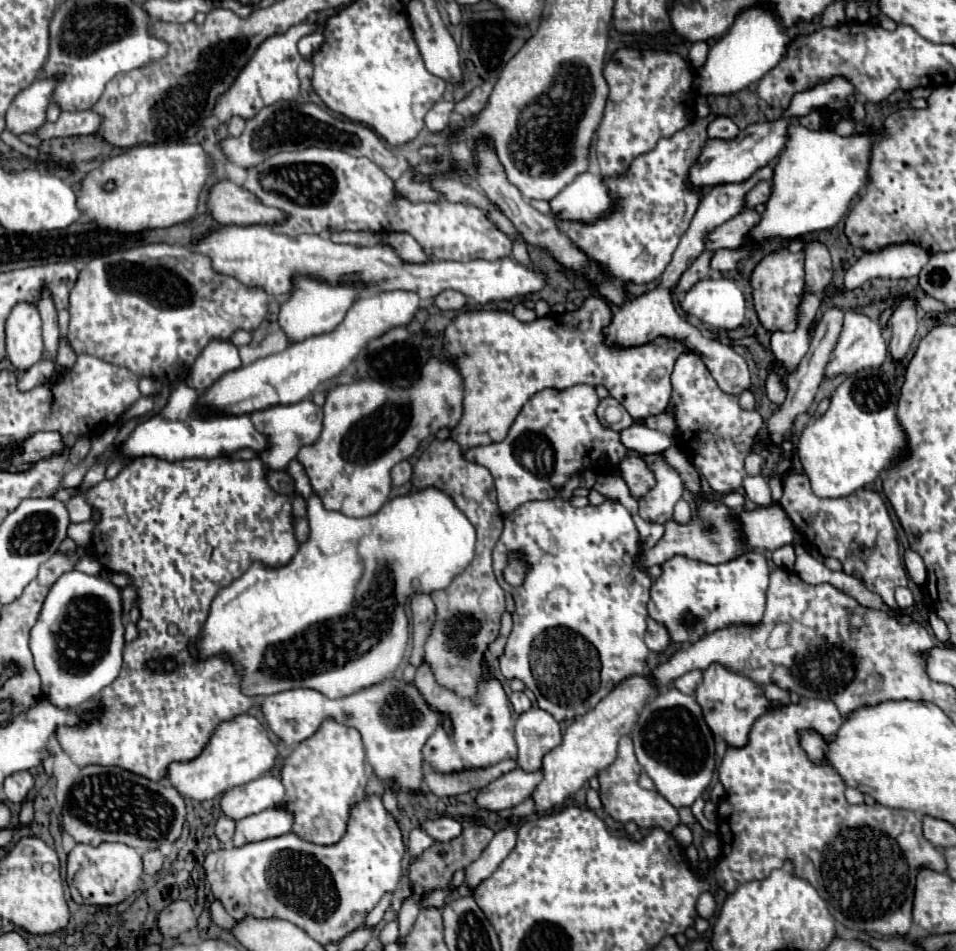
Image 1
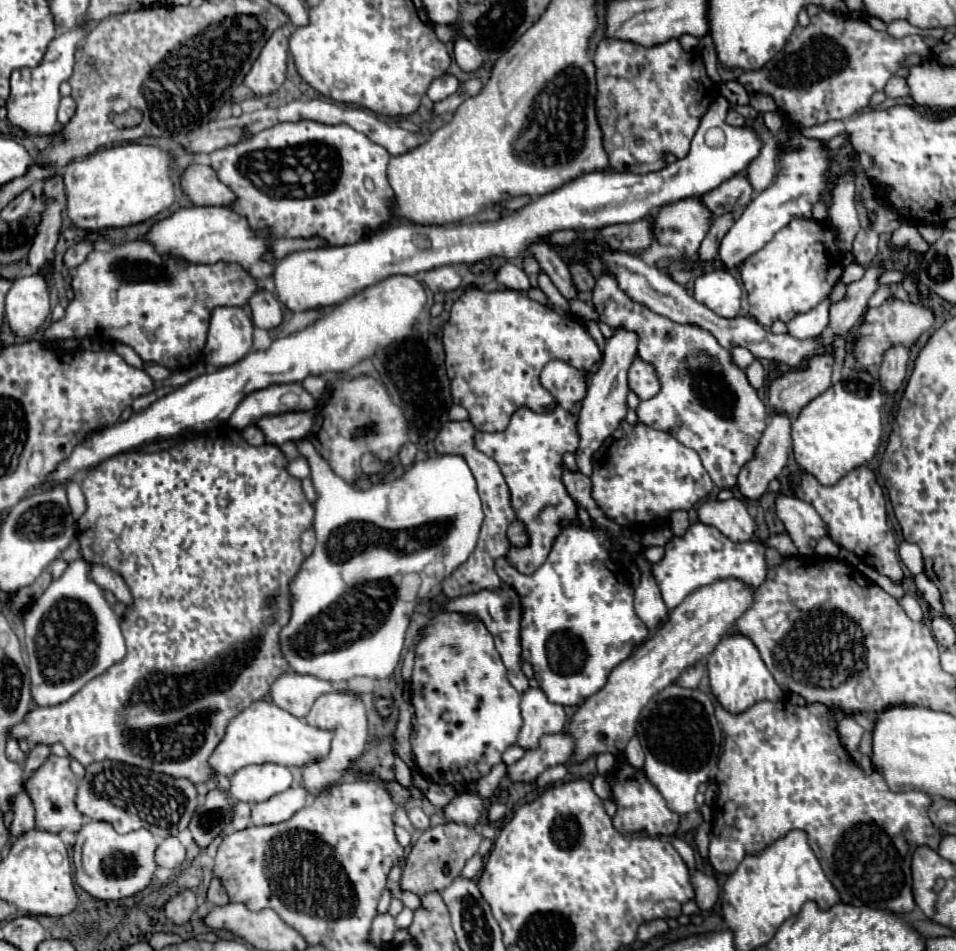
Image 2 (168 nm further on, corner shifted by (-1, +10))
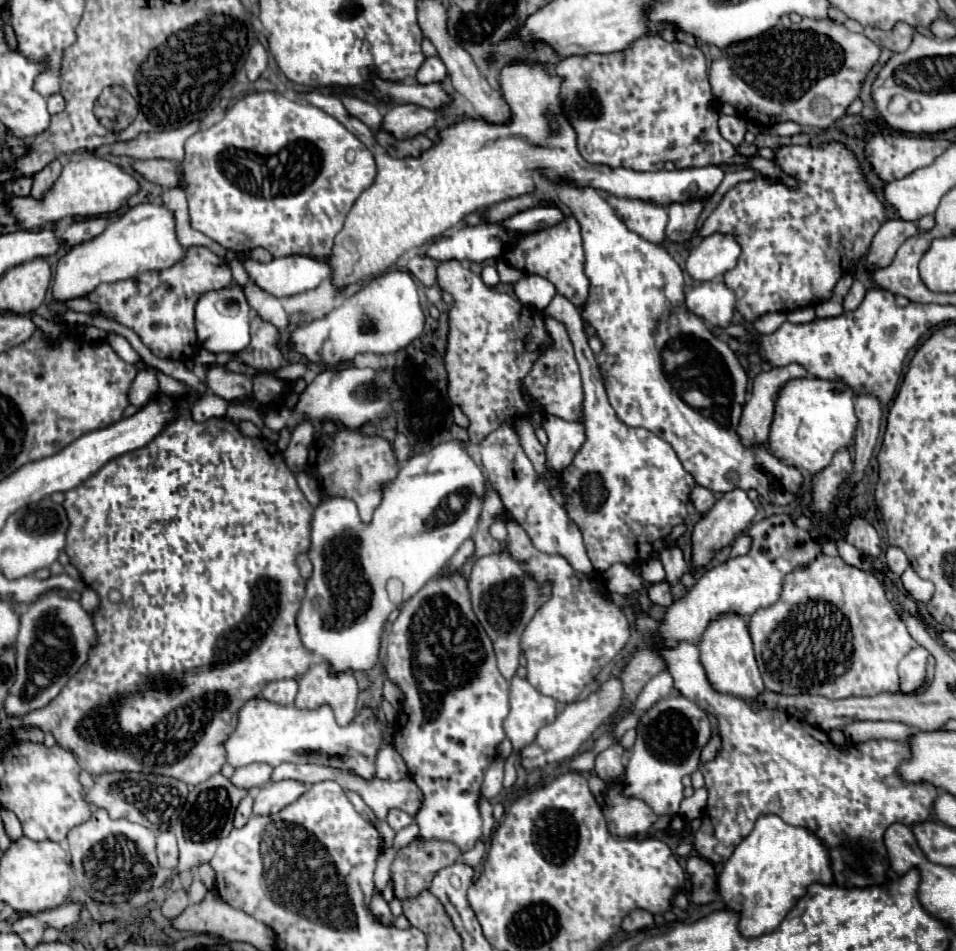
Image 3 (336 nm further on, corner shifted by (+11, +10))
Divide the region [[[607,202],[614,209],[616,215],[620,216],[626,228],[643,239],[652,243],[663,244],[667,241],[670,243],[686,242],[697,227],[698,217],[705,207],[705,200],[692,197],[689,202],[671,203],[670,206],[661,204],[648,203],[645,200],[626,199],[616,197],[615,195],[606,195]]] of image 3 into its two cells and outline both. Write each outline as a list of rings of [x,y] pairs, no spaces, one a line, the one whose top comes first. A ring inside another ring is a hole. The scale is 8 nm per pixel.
[[[606,195],[607,202],[620,216],[626,228],[652,243],[663,244],[667,239],[667,206],[645,200]]]
[[[692,197],[689,202],[671,203],[668,209],[668,224],[665,229],[670,243],[686,242],[697,227],[698,217],[705,207],[705,200]]]

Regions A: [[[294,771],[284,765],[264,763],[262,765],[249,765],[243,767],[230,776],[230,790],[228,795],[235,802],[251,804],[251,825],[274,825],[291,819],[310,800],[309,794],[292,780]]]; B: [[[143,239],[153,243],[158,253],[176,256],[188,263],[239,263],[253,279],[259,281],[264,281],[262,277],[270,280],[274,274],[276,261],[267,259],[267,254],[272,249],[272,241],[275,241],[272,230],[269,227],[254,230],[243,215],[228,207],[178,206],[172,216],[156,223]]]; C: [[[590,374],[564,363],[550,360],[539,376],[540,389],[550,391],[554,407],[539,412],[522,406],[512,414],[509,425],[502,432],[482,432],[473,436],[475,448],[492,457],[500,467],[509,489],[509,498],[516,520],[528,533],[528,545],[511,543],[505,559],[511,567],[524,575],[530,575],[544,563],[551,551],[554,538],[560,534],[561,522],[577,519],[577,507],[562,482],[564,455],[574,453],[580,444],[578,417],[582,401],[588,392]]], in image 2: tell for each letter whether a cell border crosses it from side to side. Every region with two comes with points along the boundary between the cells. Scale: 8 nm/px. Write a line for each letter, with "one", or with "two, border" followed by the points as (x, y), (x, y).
A: two, border (295, 782), (287, 789), (273, 794), (261, 802), (251, 804)
B: one
C: one

